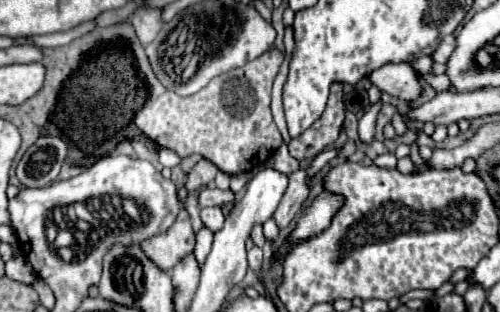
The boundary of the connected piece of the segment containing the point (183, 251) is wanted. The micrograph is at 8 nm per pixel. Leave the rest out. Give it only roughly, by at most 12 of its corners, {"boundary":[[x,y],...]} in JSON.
{"boundary":[[185,207],[168,231],[144,239],[142,251],[170,271],[192,253],[194,231]]}

